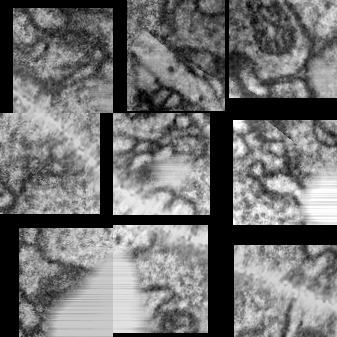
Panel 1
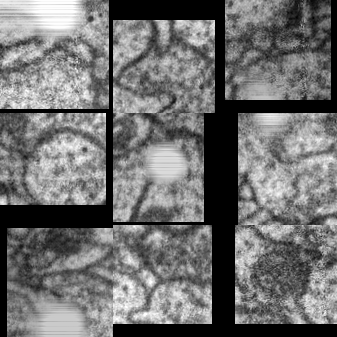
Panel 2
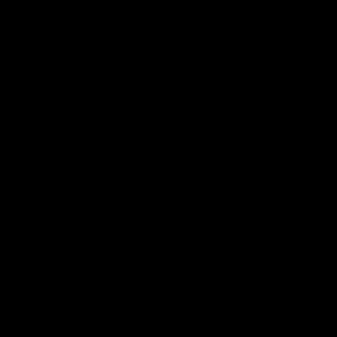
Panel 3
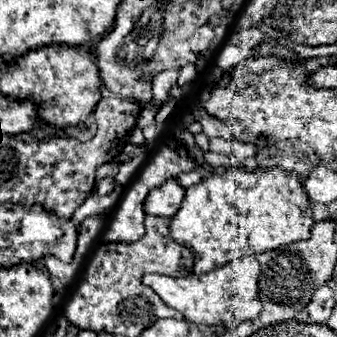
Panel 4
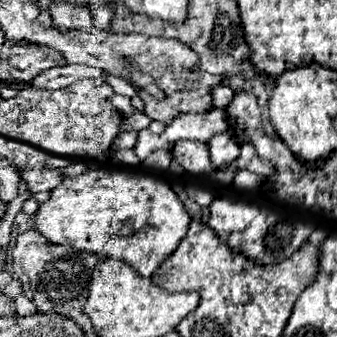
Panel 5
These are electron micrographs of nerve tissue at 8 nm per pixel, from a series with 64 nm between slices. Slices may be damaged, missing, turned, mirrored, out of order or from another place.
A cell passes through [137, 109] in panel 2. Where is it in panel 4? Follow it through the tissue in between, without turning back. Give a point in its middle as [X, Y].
[229, 294]

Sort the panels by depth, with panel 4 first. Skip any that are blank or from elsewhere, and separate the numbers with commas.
4, 1, 5, 2

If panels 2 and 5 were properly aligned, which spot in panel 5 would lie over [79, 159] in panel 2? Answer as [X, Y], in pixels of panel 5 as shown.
[329, 101]

